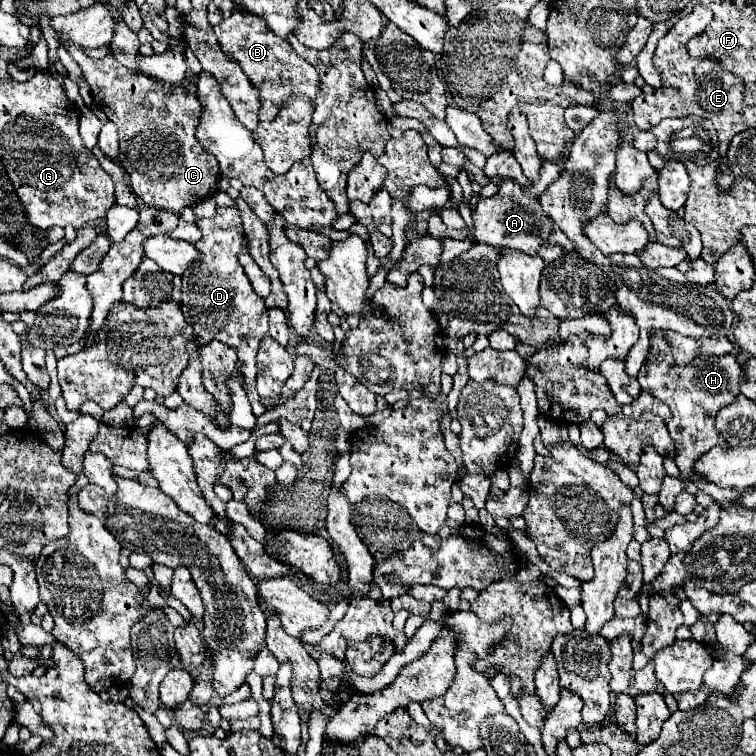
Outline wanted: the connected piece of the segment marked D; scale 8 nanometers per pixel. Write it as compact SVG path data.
M221 208L219 218L213 220L199 220L197 226L203 232L201 240L195 242L195 248L203 254L205 268L193 266L183 274L183 298L181 298L181 310L187 316L187 324L195 330L195 334L201 338L201 342L219 340L233 348L237 348L239 356L239 370L245 376L245 390L247 398L253 406L253 414L261 416L267 412L267 408L261 404L261 398L255 390L255 354L259 348L259 340L267 334L267 308L261 296L255 296L255 290L251 288L251 282L247 280L247 274L243 272L243 266L239 264L237 256L247 252L245 248L245 232L243 226L239 226L239 210L235 208Z

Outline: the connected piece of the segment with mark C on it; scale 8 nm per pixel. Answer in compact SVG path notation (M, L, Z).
M67 44L67 52L81 66L91 88L91 98L119 128L121 168L131 178L131 190L145 204L181 212L217 192L219 164L195 138L201 104L179 84L161 84L143 74L133 74L111 56L91 58L81 48Z

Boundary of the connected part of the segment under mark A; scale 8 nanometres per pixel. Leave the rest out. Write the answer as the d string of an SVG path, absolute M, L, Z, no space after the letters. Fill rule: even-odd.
M543 162L541 166L541 178L539 182L531 184L527 192L519 188L513 180L503 180L499 182L499 192L491 198L479 198L477 206L473 210L473 244L495 244L495 246L505 246L513 250L521 250L527 254L537 254L541 244L545 244L549 232L551 232L551 220L549 216L541 210L539 200L535 200L557 176L563 164L553 164L553 162Z

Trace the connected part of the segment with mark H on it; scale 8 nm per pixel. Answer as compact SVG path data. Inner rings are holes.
M659 346L653 348L653 356L647 356L647 364L641 366L637 382L645 392L651 392L657 400L667 404L671 408L671 420L667 422L667 430L671 438L675 440L675 452L677 452L677 466L683 476L691 478L699 490L705 494L713 496L715 502L719 502L723 508L733 506L735 500L739 498L739 490L721 490L713 484L707 484L705 480L699 480L693 476L693 462L709 452L713 446L727 446L721 436L717 436L715 430L715 414L719 408L725 404L731 404L735 396L739 394L739 384L741 384L741 364L733 356L717 356L717 358L697 358L687 366L677 366L667 350L659 352Z

